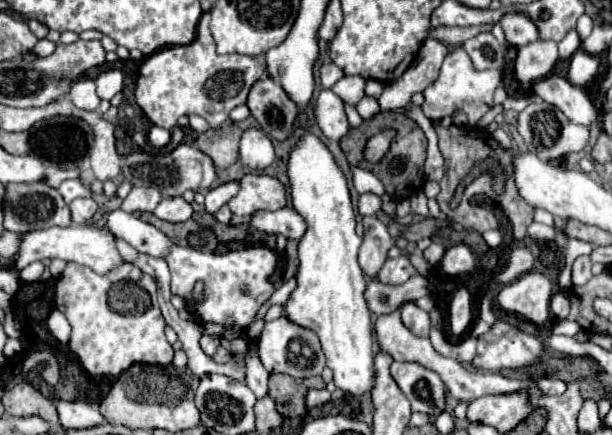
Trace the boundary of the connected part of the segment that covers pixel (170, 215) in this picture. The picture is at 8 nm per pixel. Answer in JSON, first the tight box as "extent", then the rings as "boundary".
{"extent":[154,198,192,222],"boundary":[[[164,198],[156,210],[154,216],[166,222],[186,222],[192,216],[192,206],[184,198]]]}

